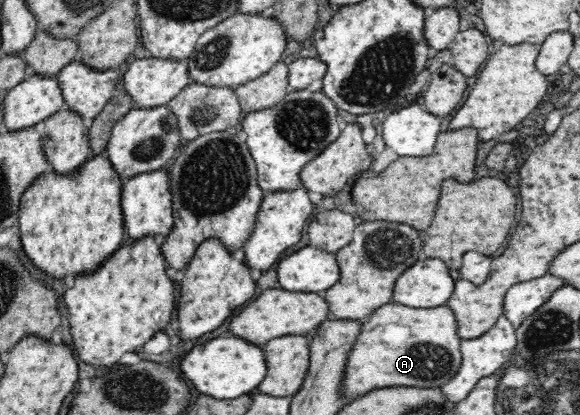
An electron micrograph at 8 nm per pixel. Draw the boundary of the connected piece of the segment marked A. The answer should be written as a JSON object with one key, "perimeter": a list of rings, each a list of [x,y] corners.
{"perimeter":[[[385,303],[361,322],[361,333],[353,343],[347,363],[345,363],[345,381],[343,393],[347,397],[361,397],[373,389],[381,387],[441,387],[461,367],[461,341],[457,334],[457,318],[451,308],[445,306],[417,309],[397,303]]]}

